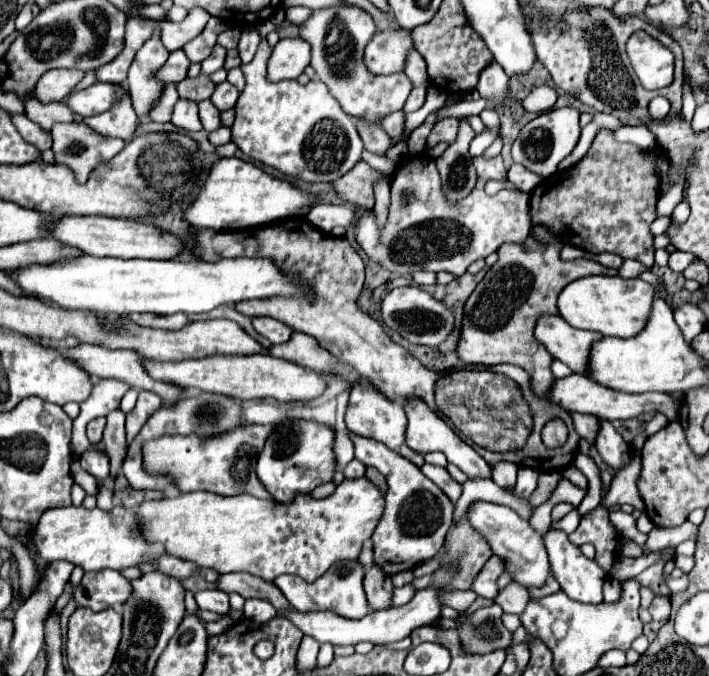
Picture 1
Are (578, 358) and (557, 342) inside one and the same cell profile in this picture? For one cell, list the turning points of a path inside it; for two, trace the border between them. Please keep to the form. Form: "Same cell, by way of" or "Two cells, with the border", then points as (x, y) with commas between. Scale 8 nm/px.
Same cell, by way of (567, 347)

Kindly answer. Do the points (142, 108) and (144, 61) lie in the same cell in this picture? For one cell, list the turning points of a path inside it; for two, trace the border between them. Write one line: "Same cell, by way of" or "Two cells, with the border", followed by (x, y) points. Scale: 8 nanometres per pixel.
Same cell, by way of (143, 85)

